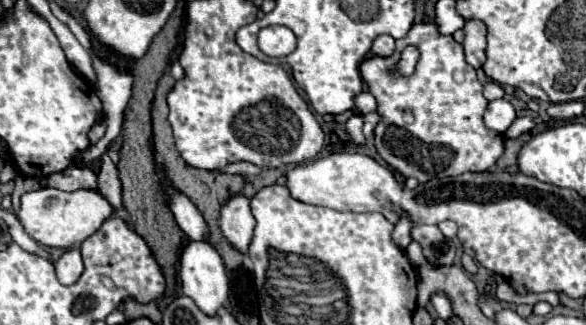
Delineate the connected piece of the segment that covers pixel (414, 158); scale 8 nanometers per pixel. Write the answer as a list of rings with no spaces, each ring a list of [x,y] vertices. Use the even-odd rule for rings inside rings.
[[[433,22],[415,24],[405,38],[397,40],[397,50],[391,58],[367,58],[361,66],[361,76],[369,92],[375,96],[377,114],[381,116],[375,128],[375,148],[379,156],[403,178],[429,182],[431,178],[449,178],[465,172],[485,172],[503,154],[503,136],[483,124],[487,100],[483,96],[483,84],[477,80],[475,68],[465,62],[463,46],[457,44],[453,38],[441,36],[435,30]],[[407,46],[415,46],[419,50],[415,72],[411,76],[393,76],[393,68],[397,66],[401,52]]]

